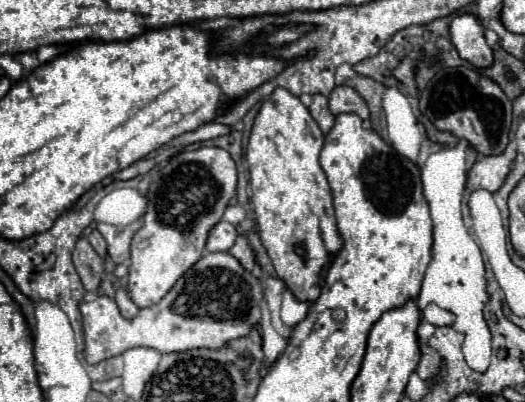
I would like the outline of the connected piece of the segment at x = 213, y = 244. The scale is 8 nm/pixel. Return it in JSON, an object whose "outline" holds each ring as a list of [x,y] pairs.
{"outline":[[[220,220],[216,226],[212,226],[204,248],[206,248],[206,252],[228,252],[230,246],[234,244],[236,236],[238,236],[236,226],[232,226],[226,220]]]}

